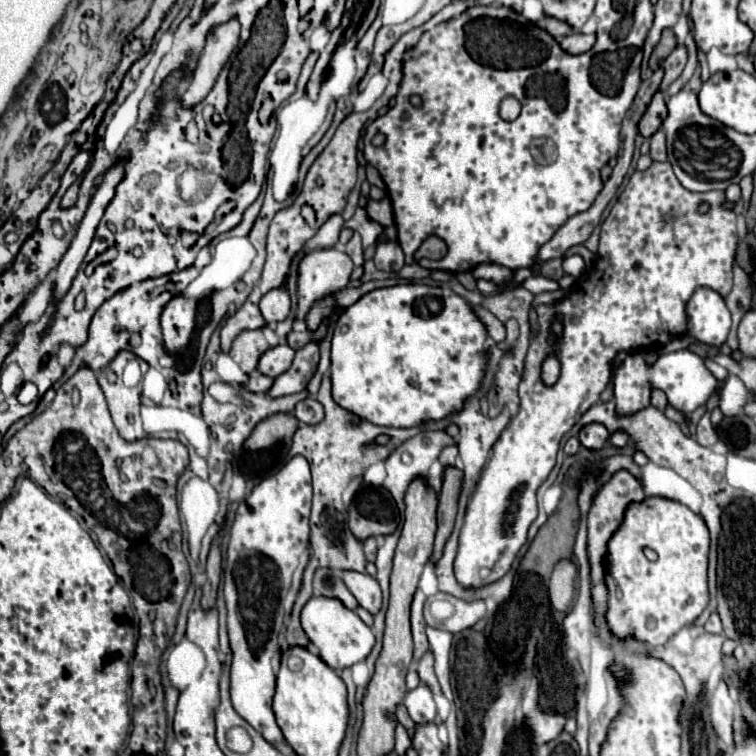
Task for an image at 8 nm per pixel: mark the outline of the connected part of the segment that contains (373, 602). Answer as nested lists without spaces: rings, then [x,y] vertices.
[[[345,570],[343,572],[343,582],[351,590],[351,594],[357,598],[359,606],[375,614],[381,608],[381,588],[377,580],[365,572],[355,572],[355,570]]]

